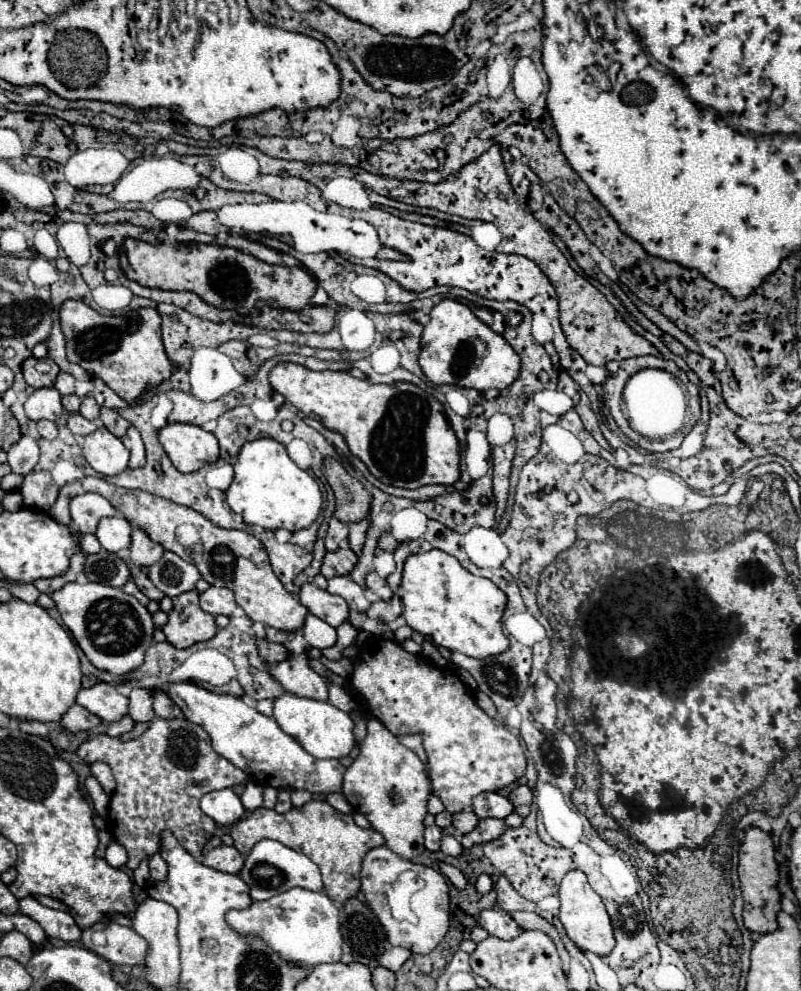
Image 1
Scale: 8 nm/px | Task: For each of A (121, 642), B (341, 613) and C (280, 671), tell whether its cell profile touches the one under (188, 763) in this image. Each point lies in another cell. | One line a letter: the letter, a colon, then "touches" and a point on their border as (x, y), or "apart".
A: apart
B: apart
C: apart

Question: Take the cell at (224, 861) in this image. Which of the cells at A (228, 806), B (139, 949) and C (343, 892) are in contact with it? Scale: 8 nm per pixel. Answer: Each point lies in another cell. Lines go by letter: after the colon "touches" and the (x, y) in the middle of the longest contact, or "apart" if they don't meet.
A: apart
B: apart
C: touches (238, 851)

